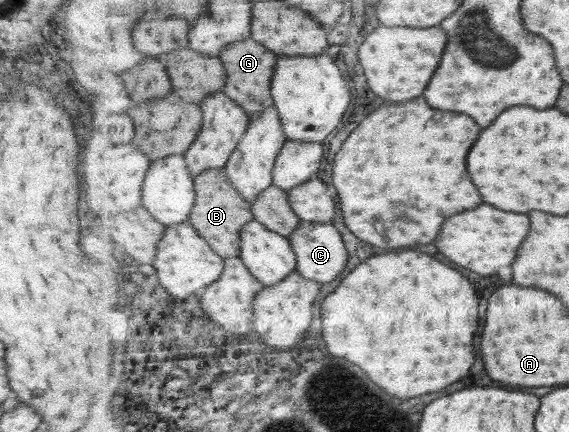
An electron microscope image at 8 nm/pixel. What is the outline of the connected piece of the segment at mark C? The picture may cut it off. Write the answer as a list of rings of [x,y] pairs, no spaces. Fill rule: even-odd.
[[[303,221],[301,227],[289,238],[297,253],[297,272],[311,280],[322,282],[324,285],[336,281],[350,261],[350,251],[346,247],[346,241],[333,223]]]

